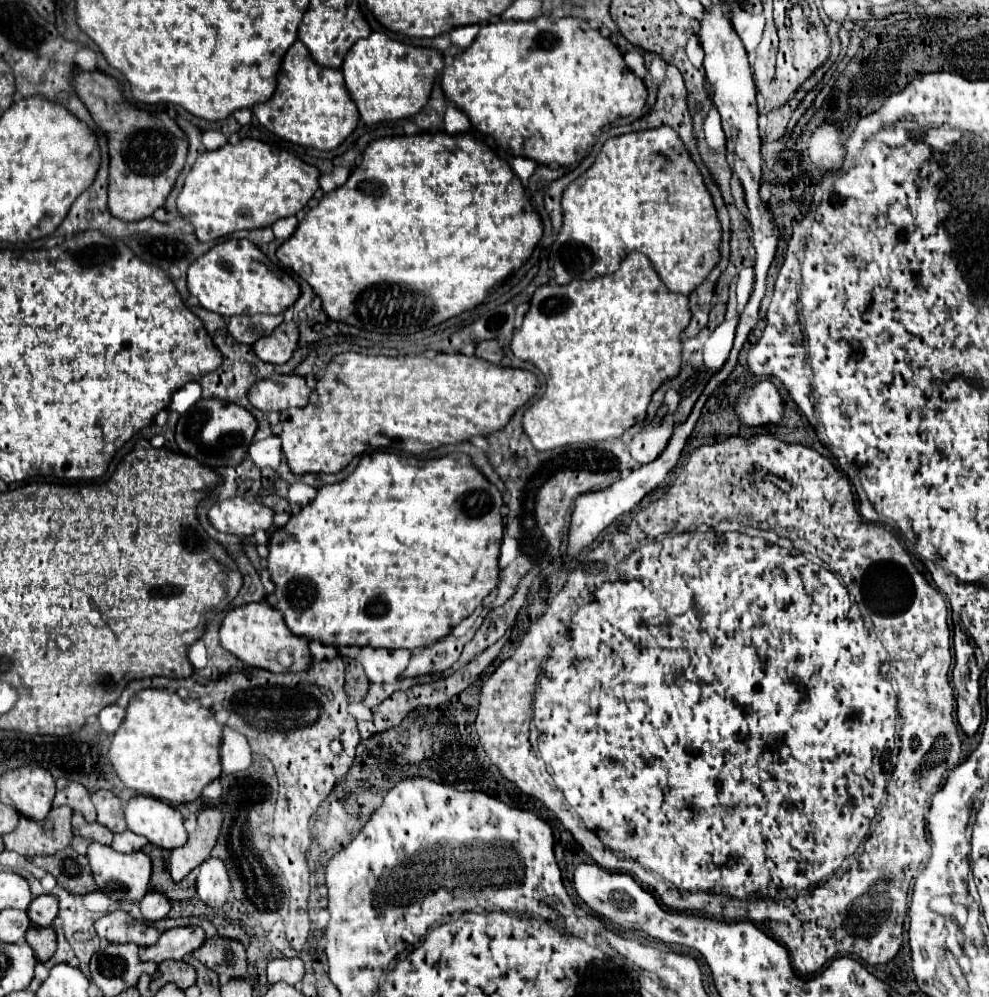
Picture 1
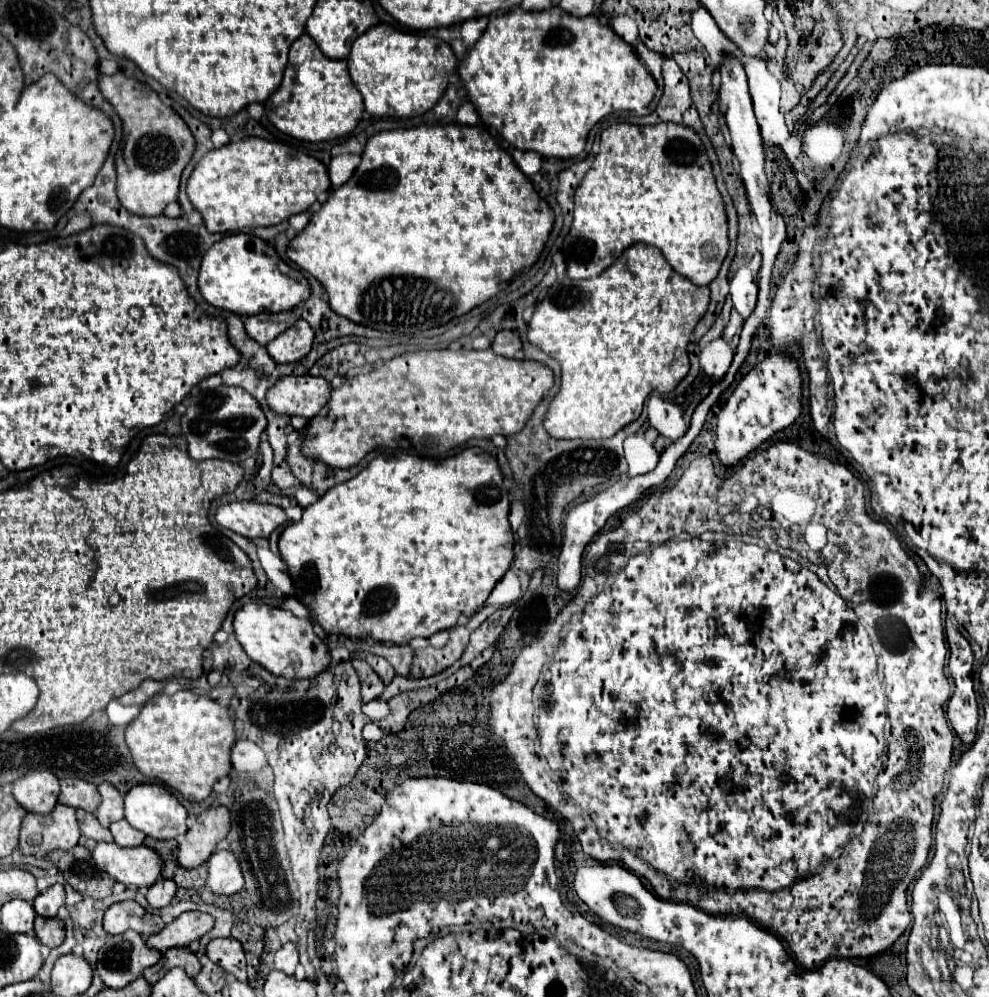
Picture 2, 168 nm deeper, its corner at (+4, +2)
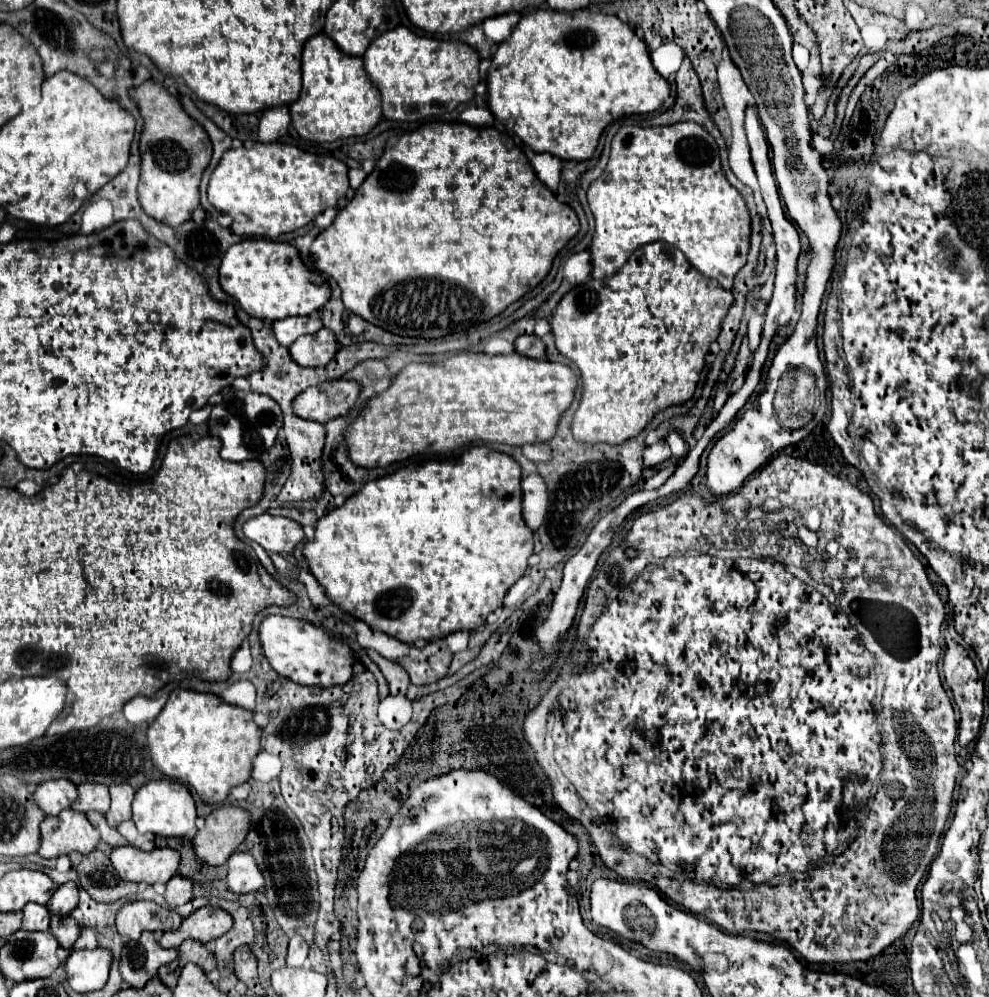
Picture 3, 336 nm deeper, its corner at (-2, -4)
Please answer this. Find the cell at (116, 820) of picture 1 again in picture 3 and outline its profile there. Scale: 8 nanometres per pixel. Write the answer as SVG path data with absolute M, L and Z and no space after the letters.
M115 785L109 787L111 791L111 807L105 813L105 819L111 827L117 827L119 823L131 819L131 801L133 801L133 787L131 785Z

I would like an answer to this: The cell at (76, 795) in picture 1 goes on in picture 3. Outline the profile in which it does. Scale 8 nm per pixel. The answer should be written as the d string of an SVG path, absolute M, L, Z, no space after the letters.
M79 785L79 797L71 807L81 813L105 813L109 809L109 791L105 785Z

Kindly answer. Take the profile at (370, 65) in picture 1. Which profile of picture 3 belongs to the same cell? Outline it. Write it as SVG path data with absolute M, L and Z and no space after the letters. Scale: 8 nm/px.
M403 25L375 37L363 55L363 63L371 83L381 93L383 117L391 121L423 121L435 115L439 119L441 115L455 111L457 105L471 101L475 95L473 87L479 83L479 55L467 43L463 47L457 41L437 41L419 37Z

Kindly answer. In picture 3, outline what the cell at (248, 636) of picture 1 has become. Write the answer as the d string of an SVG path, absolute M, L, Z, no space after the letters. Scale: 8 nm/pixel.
M269 615L261 621L259 627L261 649L271 667L285 679L291 679L299 685L319 685L319 687L333 687L343 685L353 675L353 651L343 645L335 643L325 629L291 617Z

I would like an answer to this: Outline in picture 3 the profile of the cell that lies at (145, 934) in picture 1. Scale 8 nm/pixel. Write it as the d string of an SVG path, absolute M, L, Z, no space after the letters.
M133 901L119 909L115 927L123 939L139 939L143 931L175 931L181 925L173 909L155 905L153 901Z

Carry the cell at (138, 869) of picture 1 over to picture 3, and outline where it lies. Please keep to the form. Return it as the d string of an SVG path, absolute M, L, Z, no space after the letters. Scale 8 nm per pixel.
M131 845L115 847L111 853L111 865L123 881L165 885L179 867L179 853L175 849L153 849L149 853Z

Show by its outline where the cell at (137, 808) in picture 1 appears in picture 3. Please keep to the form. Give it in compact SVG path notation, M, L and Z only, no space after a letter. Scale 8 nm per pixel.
M171 779L149 781L135 793L133 801L133 821L141 833L153 833L161 837L187 837L193 839L195 827L195 803L189 789L183 783Z

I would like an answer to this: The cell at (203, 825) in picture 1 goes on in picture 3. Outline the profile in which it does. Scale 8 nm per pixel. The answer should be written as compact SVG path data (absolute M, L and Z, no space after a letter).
M219 807L207 819L205 827L193 837L193 849L201 863L223 865L239 847L249 831L251 817L239 807Z

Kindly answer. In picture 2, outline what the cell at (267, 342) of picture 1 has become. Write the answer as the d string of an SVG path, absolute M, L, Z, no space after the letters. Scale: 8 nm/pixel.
M299 319L297 325L289 327L275 341L267 343L267 351L277 363L293 363L293 361L303 359L311 351L313 339L315 339L315 333L311 325Z

